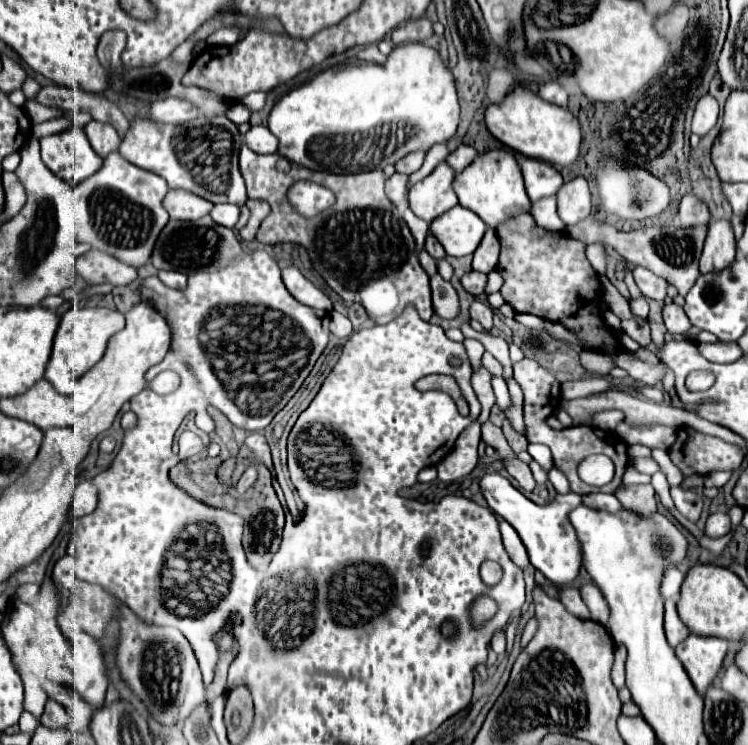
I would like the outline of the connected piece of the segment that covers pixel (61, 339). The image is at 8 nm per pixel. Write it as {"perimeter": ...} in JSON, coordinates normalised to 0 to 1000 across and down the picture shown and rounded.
{"perimeter":[[[95,412],[84,420],[74,458],[71,458],[71,477],[63,490],[63,511],[84,530],[98,528],[98,511],[103,511],[108,503],[116,501],[130,485],[135,485],[143,458],[151,452],[151,447],[162,444],[167,439],[167,426],[159,417],[138,415],[138,412]]]}

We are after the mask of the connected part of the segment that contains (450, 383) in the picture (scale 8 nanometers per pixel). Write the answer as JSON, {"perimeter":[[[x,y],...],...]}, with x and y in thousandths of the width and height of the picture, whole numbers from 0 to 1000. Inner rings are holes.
{"perimeter":[[[574,503],[574,506],[566,506],[557,511],[555,517],[560,525],[576,525],[576,522],[587,522],[587,525],[595,525],[603,536],[608,536],[608,544],[614,549],[616,557],[627,557],[627,544],[611,517],[611,511],[603,506],[603,503]]]}

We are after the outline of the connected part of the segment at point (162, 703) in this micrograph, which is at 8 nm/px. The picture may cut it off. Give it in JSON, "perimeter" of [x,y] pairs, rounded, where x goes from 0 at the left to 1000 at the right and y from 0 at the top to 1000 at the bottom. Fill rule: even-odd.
{"perimeter":[[[162,815],[156,834],[162,839],[162,858],[156,871],[162,909],[197,946],[199,957],[210,968],[221,973],[245,968],[266,944],[271,944],[269,901],[253,860],[242,847],[231,842],[210,842],[194,836],[172,815]]]}

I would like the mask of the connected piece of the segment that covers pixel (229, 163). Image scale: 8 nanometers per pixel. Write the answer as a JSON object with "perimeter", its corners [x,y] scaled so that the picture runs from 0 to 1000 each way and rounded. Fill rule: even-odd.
{"perimeter":[[[301,154],[287,157],[287,168],[285,160],[277,157],[266,157],[245,168],[205,165],[202,160],[180,157],[172,165],[159,205],[172,219],[215,235],[226,254],[247,254],[282,272],[314,272],[322,278],[333,264],[317,221],[320,200],[322,179]]]}

